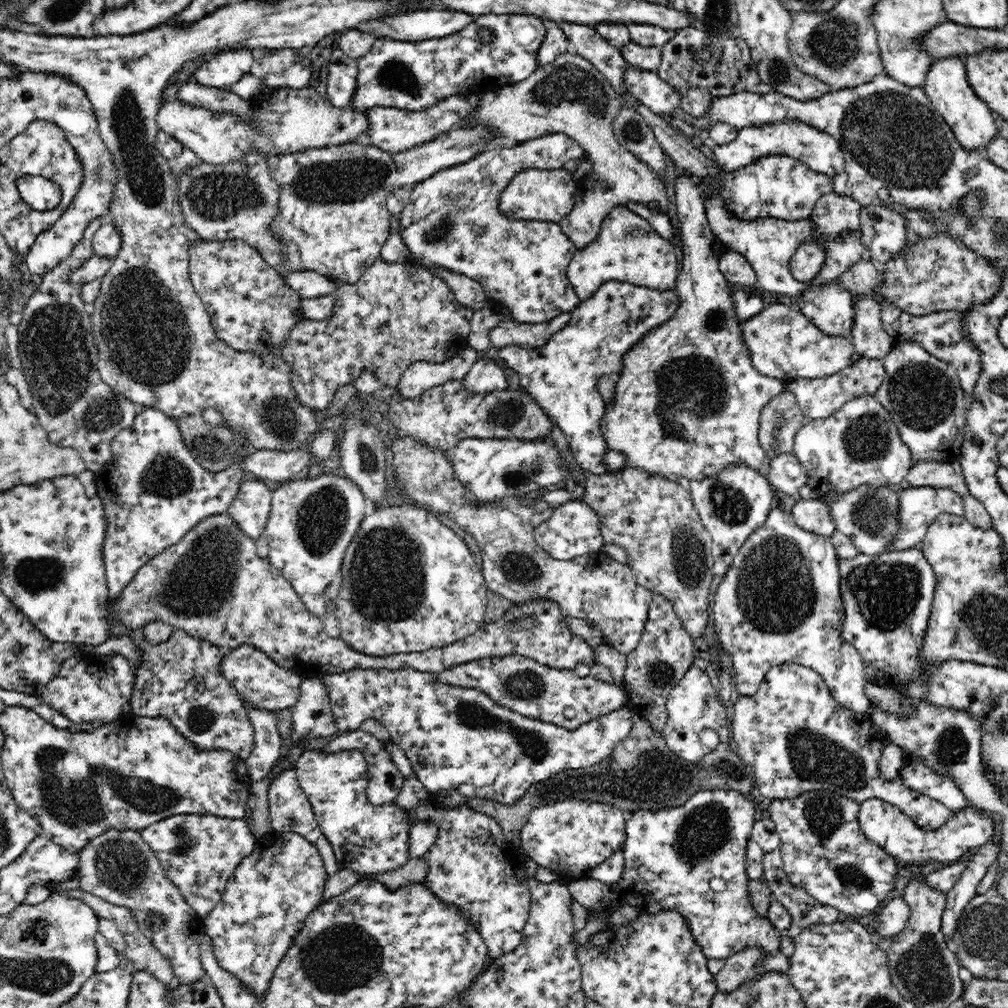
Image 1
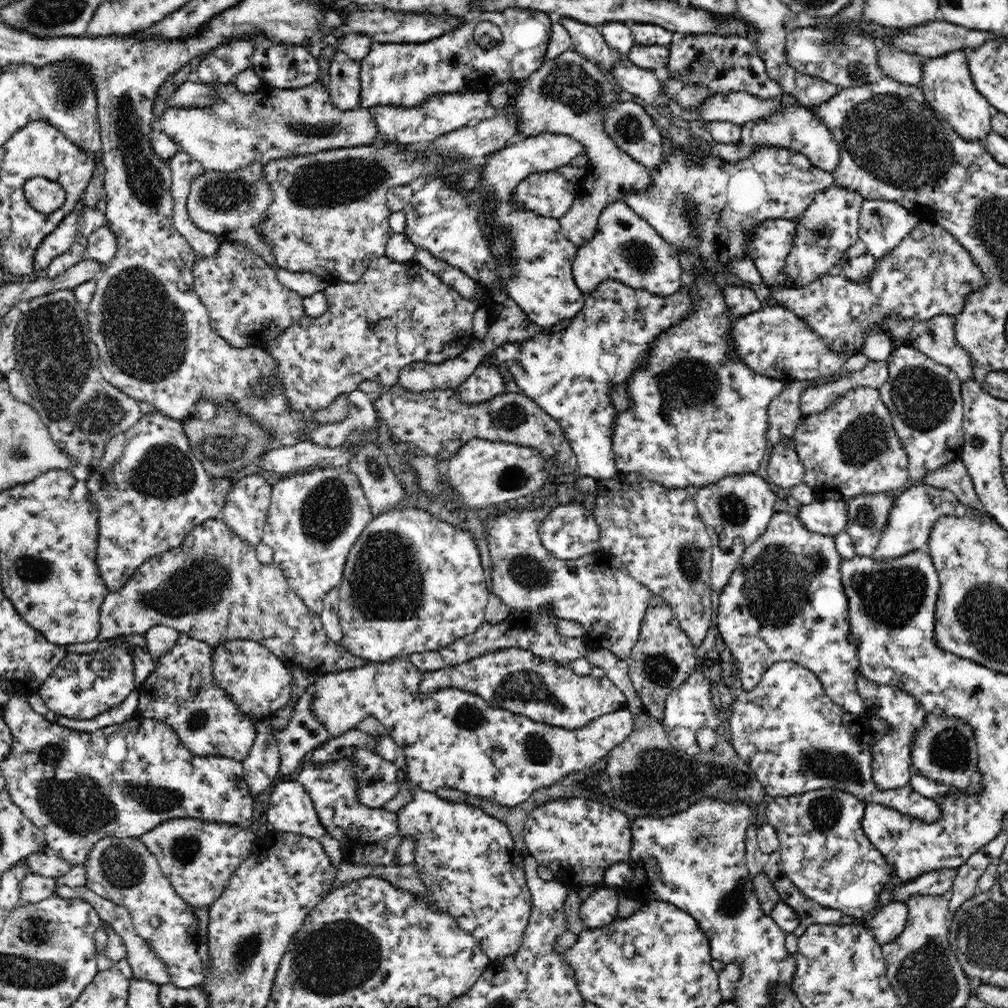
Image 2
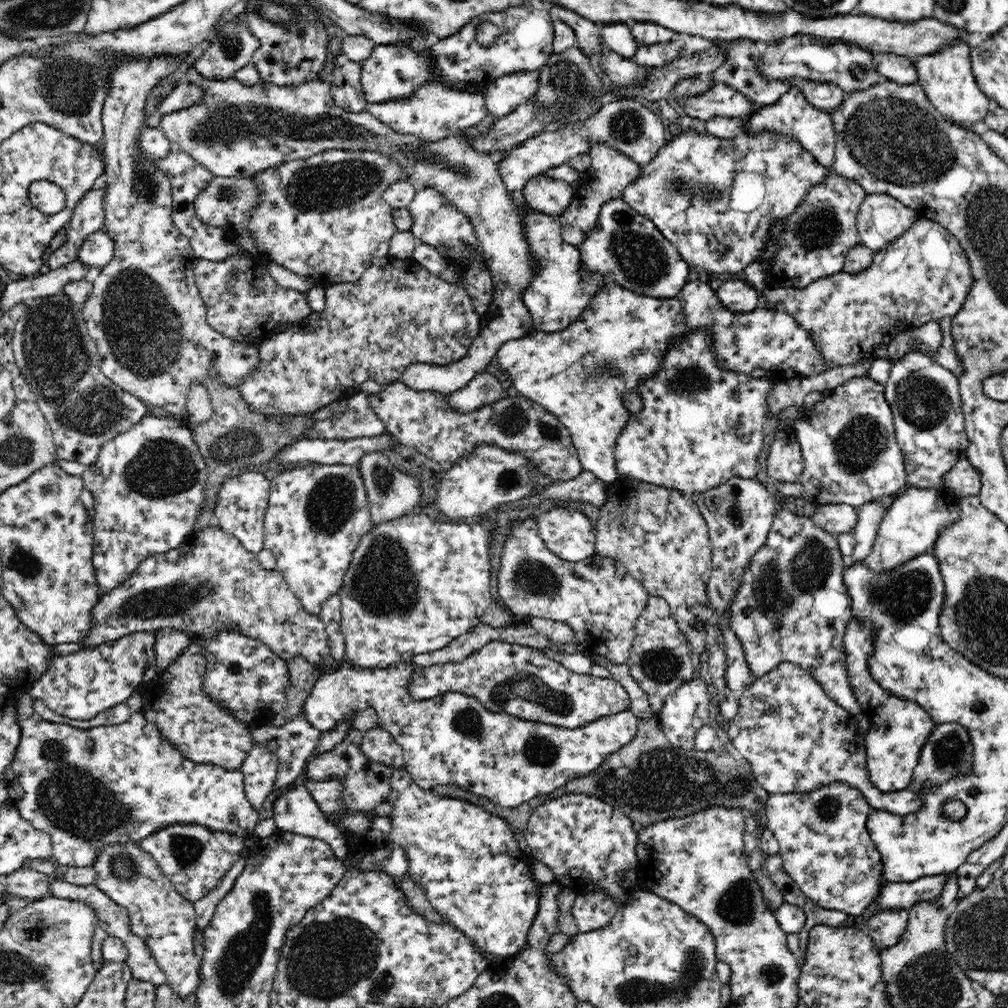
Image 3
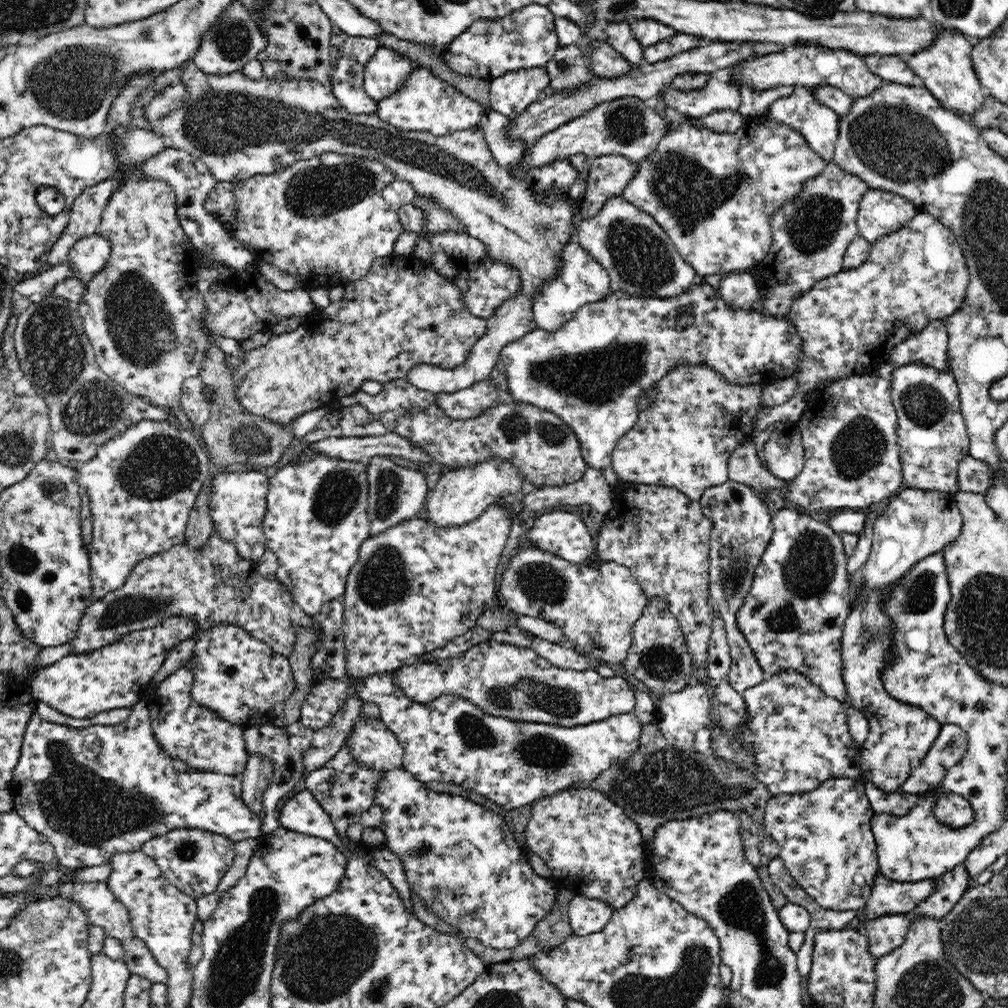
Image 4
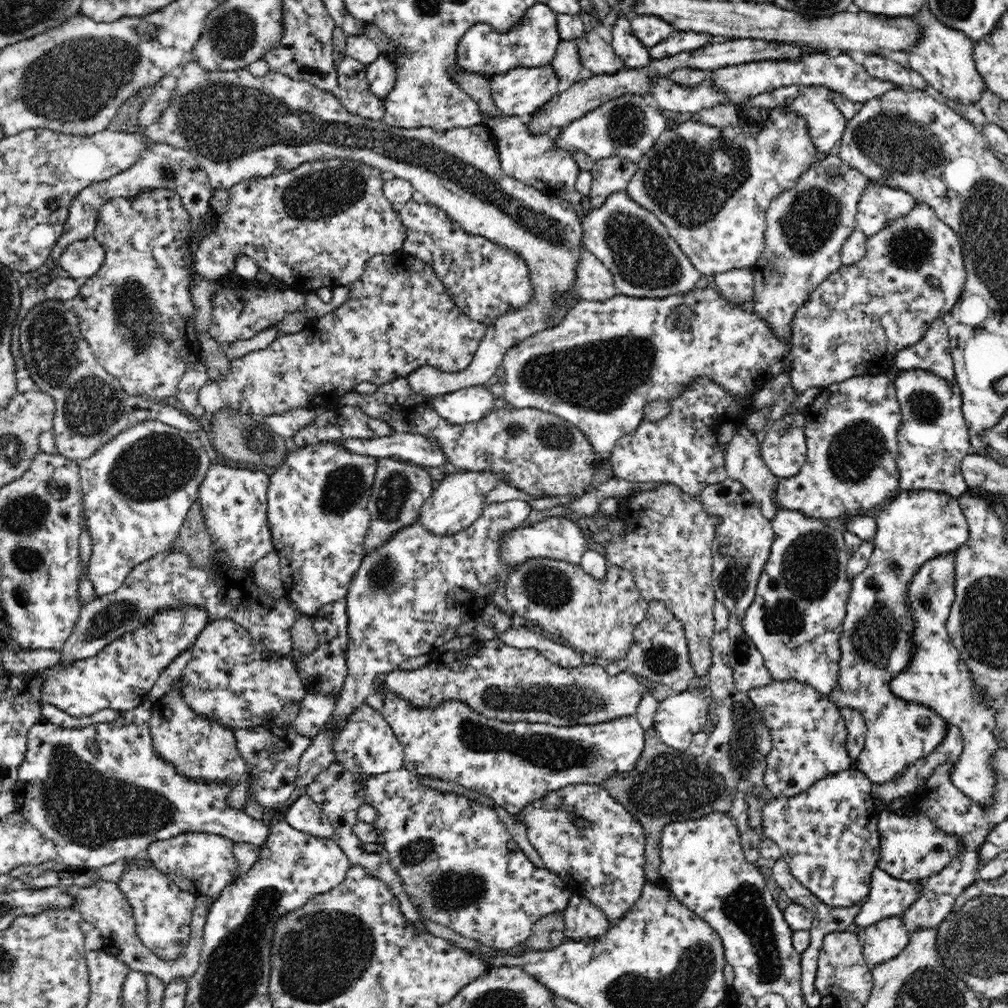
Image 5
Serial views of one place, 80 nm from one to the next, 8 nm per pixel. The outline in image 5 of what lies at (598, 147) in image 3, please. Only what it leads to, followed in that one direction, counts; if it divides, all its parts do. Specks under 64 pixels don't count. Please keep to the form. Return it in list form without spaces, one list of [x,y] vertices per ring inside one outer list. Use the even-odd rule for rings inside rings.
[[[183,62],[174,72],[176,86],[172,86],[172,96],[168,108],[156,120],[156,130],[164,138],[167,146],[190,151],[205,168],[212,196],[208,205],[212,212],[221,216],[227,210],[229,191],[234,186],[255,177],[270,177],[284,171],[298,169],[304,162],[314,162],[324,158],[347,158],[373,166],[382,172],[392,172],[395,178],[412,184],[413,190],[422,194],[429,204],[444,212],[472,235],[482,235],[505,250],[515,252],[532,262],[536,270],[536,286],[540,286],[540,302],[532,310],[520,310],[516,318],[504,318],[503,314],[487,325],[486,333],[472,362],[460,372],[443,372],[434,366],[422,366],[407,376],[410,388],[416,394],[432,398],[441,394],[453,393],[464,388],[484,385],[494,376],[503,363],[508,349],[522,342],[524,338],[558,325],[569,312],[562,309],[560,314],[551,314],[555,309],[555,298],[564,295],[574,284],[576,256],[584,246],[580,216],[574,205],[567,200],[551,197],[538,189],[516,182],[504,173],[497,154],[495,142],[489,129],[481,124],[454,128],[444,132],[424,127],[400,129],[389,126],[380,120],[372,120],[352,115],[338,100],[334,92],[328,93],[308,81],[294,80],[285,74],[268,73],[256,76],[247,68],[233,71],[207,71],[197,62]],[[614,156],[596,160],[590,174],[592,183],[590,192],[590,208],[596,210],[611,194],[625,190],[636,174],[637,163],[622,157]]]

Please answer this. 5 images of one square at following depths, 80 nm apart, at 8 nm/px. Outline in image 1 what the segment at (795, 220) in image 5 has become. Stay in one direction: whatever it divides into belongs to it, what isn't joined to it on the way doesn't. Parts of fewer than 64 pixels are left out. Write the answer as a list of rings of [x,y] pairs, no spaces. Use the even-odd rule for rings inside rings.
[[[834,191],[825,194],[814,205],[811,219],[815,224],[815,234],[822,239],[839,238],[842,232],[860,228],[860,203]],[[817,242],[800,246],[789,262],[789,269],[798,282],[811,281],[824,264],[824,248]]]

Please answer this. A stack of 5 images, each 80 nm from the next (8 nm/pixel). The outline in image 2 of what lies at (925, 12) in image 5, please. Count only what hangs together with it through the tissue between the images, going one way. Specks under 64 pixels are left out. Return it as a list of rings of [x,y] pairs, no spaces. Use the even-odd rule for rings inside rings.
[[[957,50],[941,57],[927,59],[919,86],[930,107],[936,111],[965,142],[983,142],[992,134],[992,111],[988,99],[974,86],[968,68],[967,52]]]

